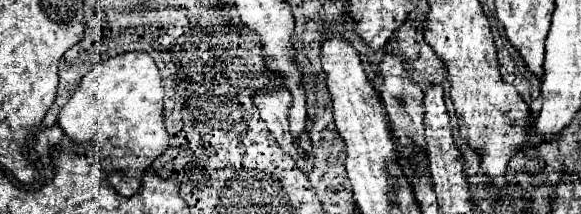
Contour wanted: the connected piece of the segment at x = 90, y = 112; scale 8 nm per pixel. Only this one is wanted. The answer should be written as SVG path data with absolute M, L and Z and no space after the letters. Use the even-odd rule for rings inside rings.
M132 51L102 61L88 71L68 103L60 109L58 125L74 143L100 143L112 149L110 185L120 195L134 195L144 171L168 147L162 119L162 81L154 59L144 51ZM116 155L120 159L116 159ZM116 161L116 163L114 163Z

